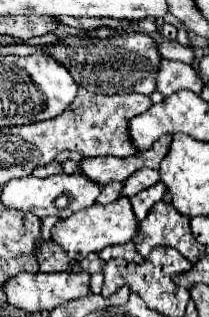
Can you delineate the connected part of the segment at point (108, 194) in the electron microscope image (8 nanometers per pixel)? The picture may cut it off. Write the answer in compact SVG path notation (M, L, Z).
M110 182L110 184L102 186L102 192L100 192L100 196L96 198L96 202L98 202L98 204L114 202L114 200L118 200L120 190L122 190L122 182Z

